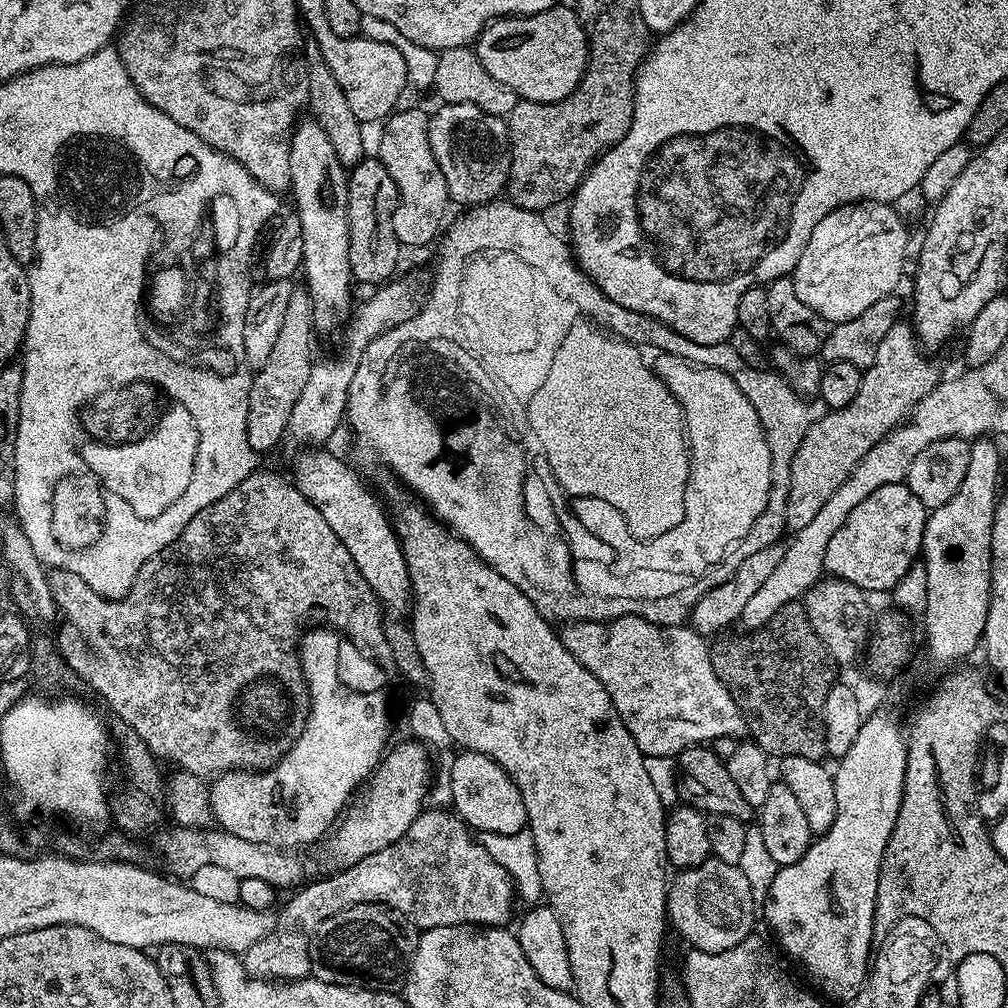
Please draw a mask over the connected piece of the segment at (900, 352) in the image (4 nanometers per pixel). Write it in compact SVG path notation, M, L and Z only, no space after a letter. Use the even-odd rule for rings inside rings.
M897 322L890 330L890 334L882 338L872 365L863 369L862 386L854 402L850 402L850 406L825 411L808 427L806 438L802 438L802 446L798 446L798 454L794 454L790 466L790 494L786 498L784 518L784 526L789 533L802 530L806 522L811 522L818 515L818 510L826 506L826 498L830 498L830 494L834 494L834 490L838 490L838 486L846 482L846 478L852 473L854 466L858 466L861 458L886 434L890 434L894 428L904 423L916 409L916 404L922 402L922 398L926 398L926 394L930 394L930 390L934 390L940 383L942 373L923 355L927 356L916 339L911 323Z

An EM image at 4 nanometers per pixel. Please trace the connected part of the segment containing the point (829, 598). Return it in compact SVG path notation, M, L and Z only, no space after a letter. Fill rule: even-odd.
M821 578L802 597L802 607L810 626L814 626L814 634L826 646L829 657L837 665L852 664L861 659L866 648L870 629L874 624L874 615L868 609L869 597L863 588L854 586L845 580ZM840 663L840 664L839 664Z

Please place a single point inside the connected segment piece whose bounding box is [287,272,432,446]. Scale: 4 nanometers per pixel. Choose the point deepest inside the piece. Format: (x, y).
(322, 406)

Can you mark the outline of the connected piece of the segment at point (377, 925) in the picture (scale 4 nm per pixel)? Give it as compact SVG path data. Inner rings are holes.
M355 904L322 922L312 939L310 958L311 975L322 982L351 988L369 988L375 992L396 992L408 974L408 963L416 949L418 932L401 912L387 908L385 904Z

